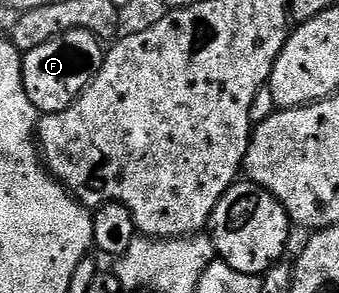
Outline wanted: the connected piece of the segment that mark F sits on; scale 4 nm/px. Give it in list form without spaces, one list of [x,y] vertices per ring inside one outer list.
[[[71,30],[46,40],[46,44],[34,48],[22,58],[22,80],[30,104],[41,114],[62,112],[74,104],[74,100],[91,84],[104,63],[106,53],[101,39],[88,30]]]

